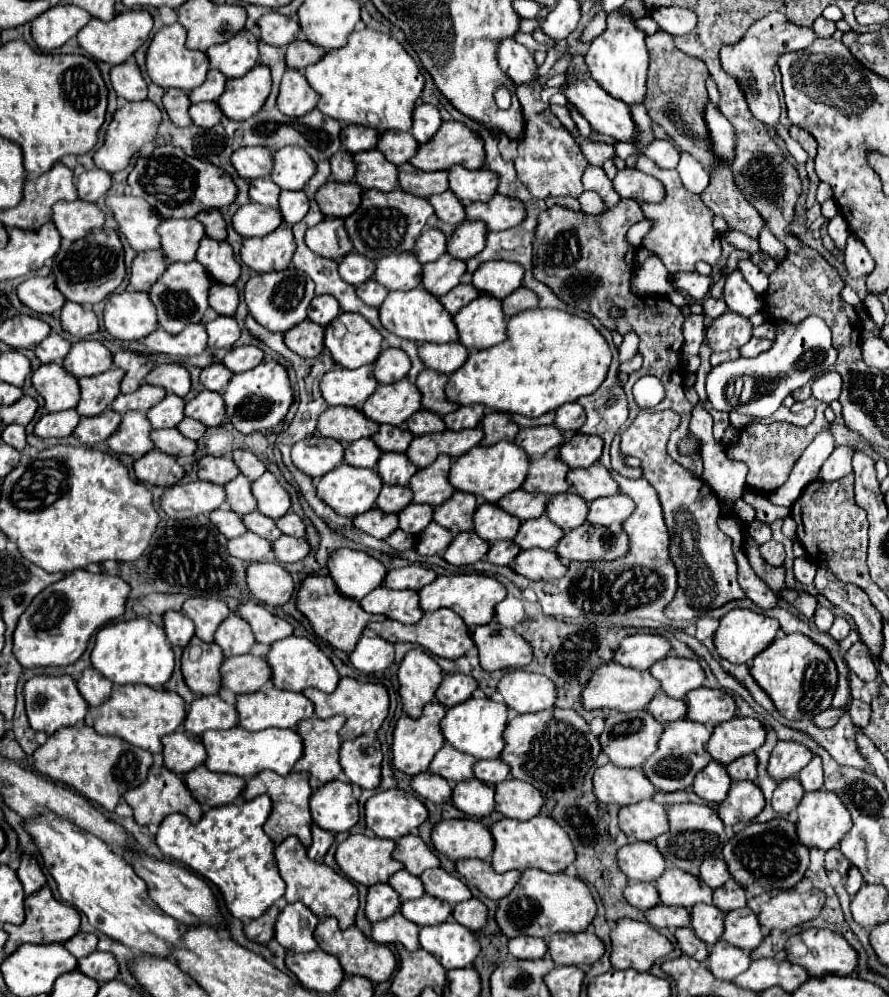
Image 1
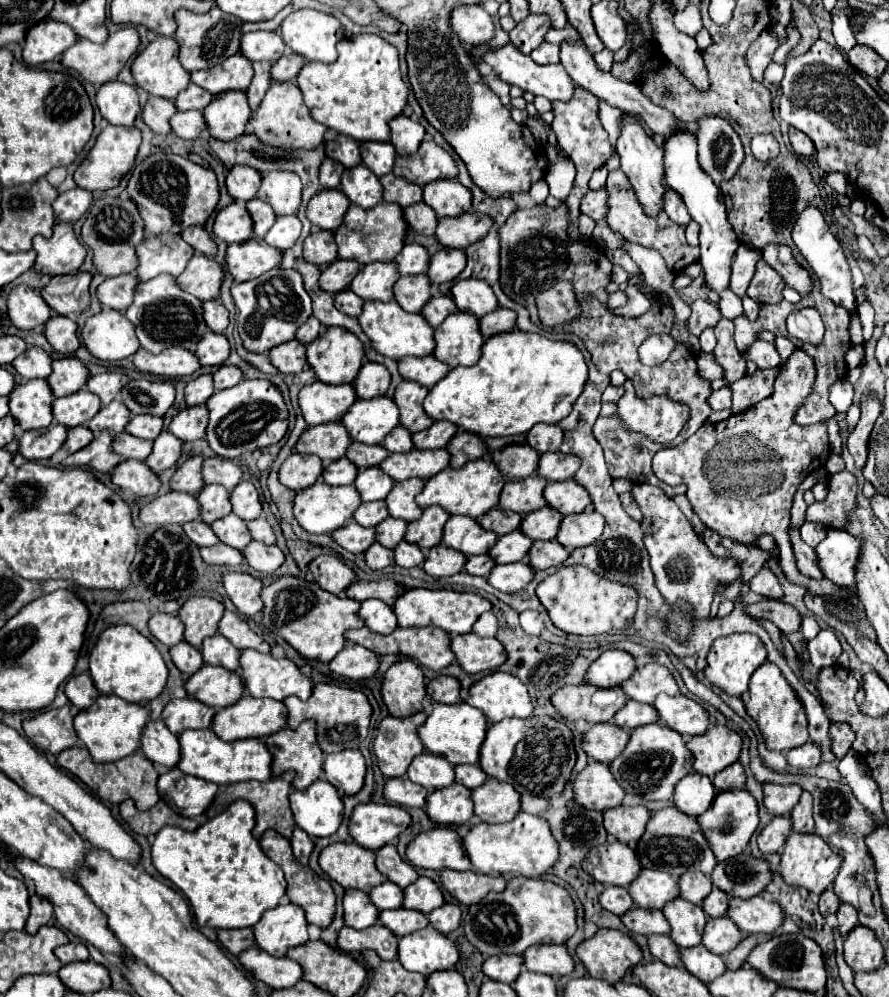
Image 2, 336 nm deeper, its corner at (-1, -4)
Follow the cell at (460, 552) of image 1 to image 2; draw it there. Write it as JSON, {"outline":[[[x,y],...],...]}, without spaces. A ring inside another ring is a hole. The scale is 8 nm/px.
{"outline":[[[438,544],[430,548],[426,564],[422,568],[432,578],[444,578],[444,576],[454,576],[456,572],[460,572],[464,564],[466,564],[466,558],[462,552],[456,552],[444,544]]]}

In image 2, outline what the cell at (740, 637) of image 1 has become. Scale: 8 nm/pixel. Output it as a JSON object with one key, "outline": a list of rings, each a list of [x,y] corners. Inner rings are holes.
{"outline":[[[730,634],[730,636],[718,638],[712,644],[710,654],[706,658],[704,674],[710,680],[710,684],[718,686],[728,696],[744,696],[748,692],[750,676],[764,662],[766,662],[766,648],[758,636],[754,636],[754,634]]]}

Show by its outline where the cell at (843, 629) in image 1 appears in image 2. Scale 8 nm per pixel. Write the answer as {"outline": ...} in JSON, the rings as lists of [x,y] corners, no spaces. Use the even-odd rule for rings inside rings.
{"outline":[[[824,628],[818,632],[812,642],[808,642],[808,658],[814,668],[824,668],[824,666],[834,666],[838,662],[838,656],[842,654],[842,646],[834,634],[834,630]]]}

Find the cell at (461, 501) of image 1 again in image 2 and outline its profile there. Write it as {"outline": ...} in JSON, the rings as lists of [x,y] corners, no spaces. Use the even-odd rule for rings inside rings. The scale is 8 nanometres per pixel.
{"outline":[[[430,506],[422,512],[418,520],[408,524],[408,532],[404,534],[404,540],[420,546],[422,550],[438,546],[442,542],[442,528],[448,518],[450,514],[444,512],[440,506]]]}

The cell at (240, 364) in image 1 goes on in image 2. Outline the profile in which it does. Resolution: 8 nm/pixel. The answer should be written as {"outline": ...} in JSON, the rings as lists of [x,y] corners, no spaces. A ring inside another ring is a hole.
{"outline":[[[220,366],[220,368],[212,374],[212,378],[214,378],[214,388],[216,388],[216,390],[232,388],[232,386],[236,386],[238,382],[244,380],[240,368],[236,368],[236,366]]]}

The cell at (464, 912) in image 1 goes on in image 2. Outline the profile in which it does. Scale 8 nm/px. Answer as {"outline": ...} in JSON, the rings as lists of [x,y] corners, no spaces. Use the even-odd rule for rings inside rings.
{"outline":[[[444,904],[428,914],[428,922],[442,934],[448,934],[460,926],[460,908],[456,904]]]}

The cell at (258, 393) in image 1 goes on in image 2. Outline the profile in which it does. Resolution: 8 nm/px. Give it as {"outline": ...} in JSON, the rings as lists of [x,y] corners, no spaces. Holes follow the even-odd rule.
{"outline":[[[242,380],[234,388],[214,392],[208,402],[206,440],[210,448],[222,458],[238,458],[246,452],[266,448],[284,438],[288,428],[288,408],[280,390],[268,380]]]}

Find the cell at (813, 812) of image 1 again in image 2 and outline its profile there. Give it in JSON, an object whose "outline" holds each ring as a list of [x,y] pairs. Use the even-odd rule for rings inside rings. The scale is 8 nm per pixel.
{"outline":[[[792,832],[790,838],[786,840],[782,858],[780,858],[780,876],[784,878],[786,884],[794,886],[794,888],[806,888],[808,892],[814,894],[822,894],[826,888],[832,886],[838,868],[840,868],[840,856],[836,852],[832,852],[832,848],[816,834],[798,834]]]}

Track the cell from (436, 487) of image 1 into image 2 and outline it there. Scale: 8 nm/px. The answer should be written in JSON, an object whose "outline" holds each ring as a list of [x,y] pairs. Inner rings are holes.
{"outline":[[[410,478],[404,482],[394,482],[394,488],[386,496],[386,506],[392,518],[402,518],[406,522],[418,520],[422,516],[422,508],[414,502],[416,494],[422,492],[424,480],[422,478]]]}

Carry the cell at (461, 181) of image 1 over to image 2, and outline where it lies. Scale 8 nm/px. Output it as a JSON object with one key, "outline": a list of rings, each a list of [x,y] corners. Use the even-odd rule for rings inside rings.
{"outline":[[[456,178],[434,180],[424,186],[424,202],[438,218],[456,218],[472,208],[472,194]]]}

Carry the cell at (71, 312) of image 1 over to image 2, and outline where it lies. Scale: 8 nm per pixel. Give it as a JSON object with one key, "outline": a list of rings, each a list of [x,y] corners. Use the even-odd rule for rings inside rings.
{"outline":[[[54,314],[48,322],[46,322],[46,330],[44,336],[50,342],[52,350],[60,356],[68,356],[72,352],[76,352],[80,348],[80,338],[76,334],[76,322],[64,316]]]}

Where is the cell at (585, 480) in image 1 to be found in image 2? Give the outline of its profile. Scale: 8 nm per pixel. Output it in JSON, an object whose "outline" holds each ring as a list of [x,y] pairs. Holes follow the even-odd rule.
{"outline":[[[574,480],[564,482],[548,482],[544,488],[544,498],[550,508],[562,514],[578,514],[590,508],[588,492],[576,484]]]}

